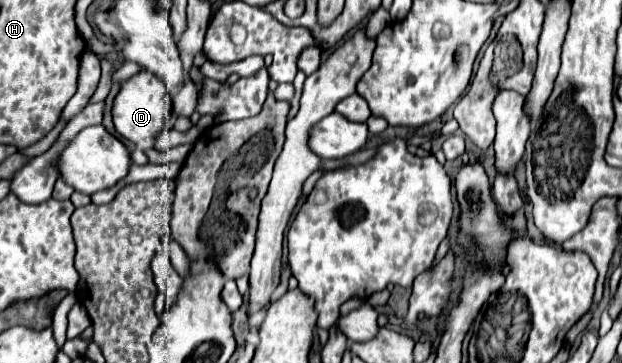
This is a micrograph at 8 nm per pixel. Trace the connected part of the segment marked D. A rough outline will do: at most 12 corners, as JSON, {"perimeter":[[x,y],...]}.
{"perimeter":[[141,71],[113,101],[113,123],[133,143],[157,141],[173,119],[167,85]]}

